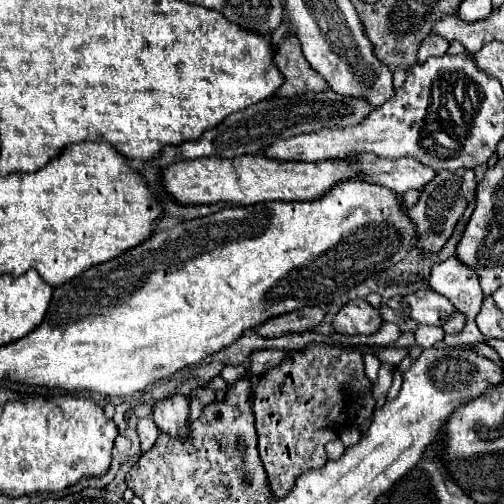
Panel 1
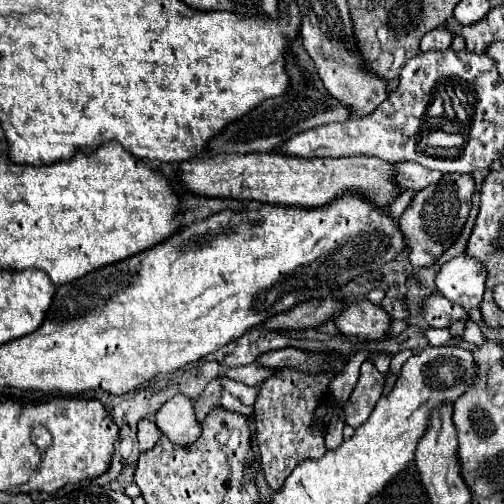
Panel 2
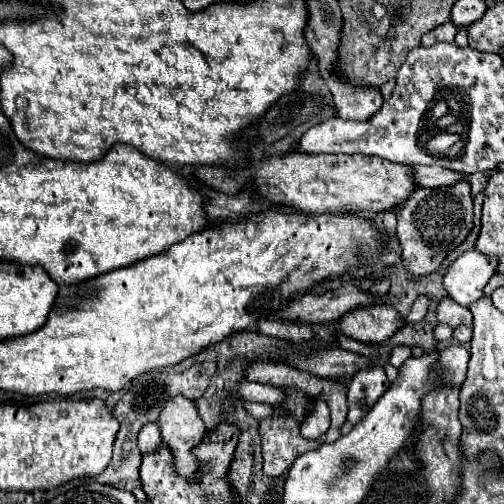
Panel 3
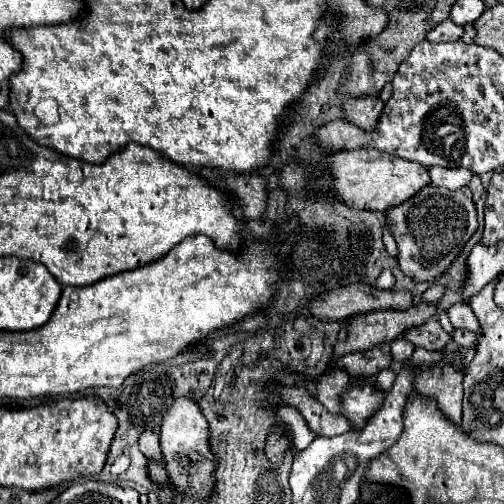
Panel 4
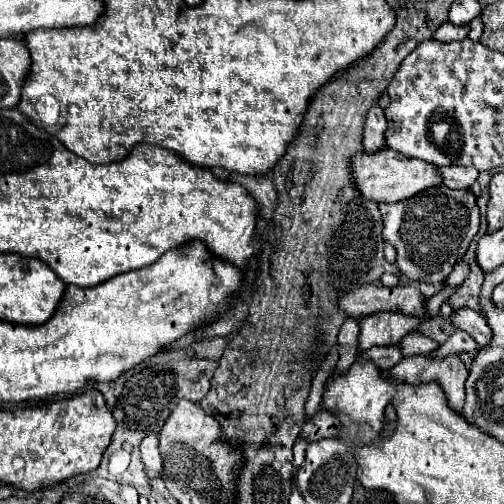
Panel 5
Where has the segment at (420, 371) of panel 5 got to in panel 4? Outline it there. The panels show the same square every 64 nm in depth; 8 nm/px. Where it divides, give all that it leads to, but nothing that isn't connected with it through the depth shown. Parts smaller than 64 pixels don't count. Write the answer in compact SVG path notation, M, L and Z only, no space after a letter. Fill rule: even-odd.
M448 364L422 372L416 378L416 390L428 400L436 400L438 410L454 426L460 426L462 418L462 378L464 374ZM384 370L384 372L380 372L376 378L368 378L368 382L370 384L374 384L378 390L382 390L382 392L386 392L386 390L390 390L390 386L394 384L394 378L396 378L396 374L392 372L392 370Z

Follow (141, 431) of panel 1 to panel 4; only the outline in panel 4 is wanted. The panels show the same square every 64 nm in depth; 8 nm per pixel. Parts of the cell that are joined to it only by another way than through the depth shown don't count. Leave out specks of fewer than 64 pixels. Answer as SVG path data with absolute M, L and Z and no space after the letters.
M146 430L146 432L140 436L138 446L140 446L140 452L142 452L146 458L162 460L162 452L160 452L160 444L158 444L158 434L156 434L154 430Z

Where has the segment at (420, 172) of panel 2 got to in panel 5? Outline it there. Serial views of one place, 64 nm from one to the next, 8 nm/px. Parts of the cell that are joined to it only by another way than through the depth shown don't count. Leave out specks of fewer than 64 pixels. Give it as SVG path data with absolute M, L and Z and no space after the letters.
M442 166L440 168L440 178L442 178L442 184L446 188L466 190L478 178L478 172L472 166Z

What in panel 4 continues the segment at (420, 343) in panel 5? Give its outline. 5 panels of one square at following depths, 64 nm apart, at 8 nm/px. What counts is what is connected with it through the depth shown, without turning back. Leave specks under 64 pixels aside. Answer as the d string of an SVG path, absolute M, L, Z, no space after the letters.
M402 338L394 340L390 348L392 348L394 362L408 362L408 360L410 360L410 356L412 356L412 352L414 352L414 344L410 344L410 342L402 340Z

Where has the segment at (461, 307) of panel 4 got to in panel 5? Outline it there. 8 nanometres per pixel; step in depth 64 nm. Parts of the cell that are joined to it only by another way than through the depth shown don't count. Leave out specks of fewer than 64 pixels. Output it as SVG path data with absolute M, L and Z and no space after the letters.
M458 308L452 312L452 324L458 330L466 330L476 342L478 346L488 344L490 340L490 332L488 332L488 324L484 320L484 316L480 316L480 312L472 310L472 308Z

